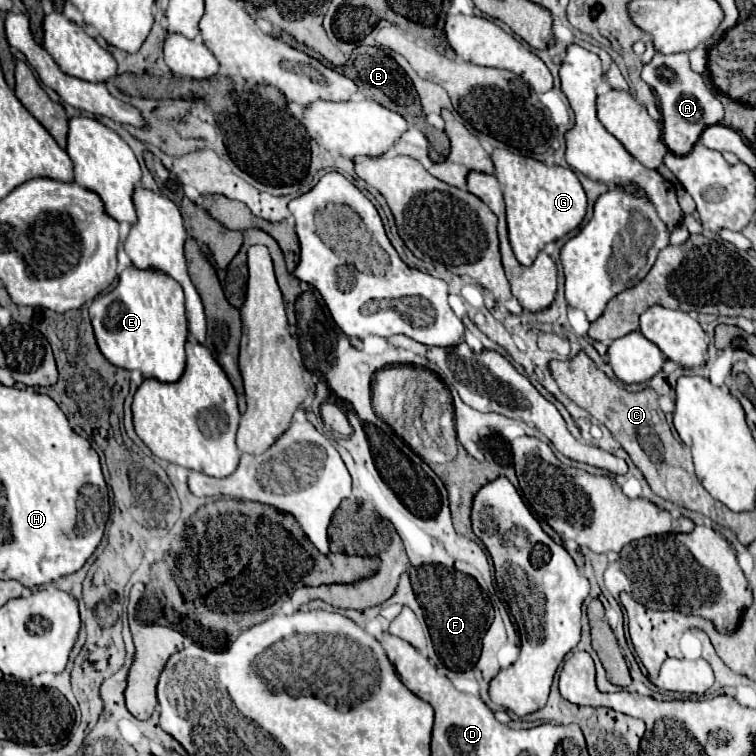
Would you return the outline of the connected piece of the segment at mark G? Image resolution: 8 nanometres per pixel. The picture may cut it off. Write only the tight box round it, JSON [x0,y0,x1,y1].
[491,149,587,265]

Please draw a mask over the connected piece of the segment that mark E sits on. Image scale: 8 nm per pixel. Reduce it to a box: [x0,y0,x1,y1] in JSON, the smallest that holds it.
[89,267,189,383]

